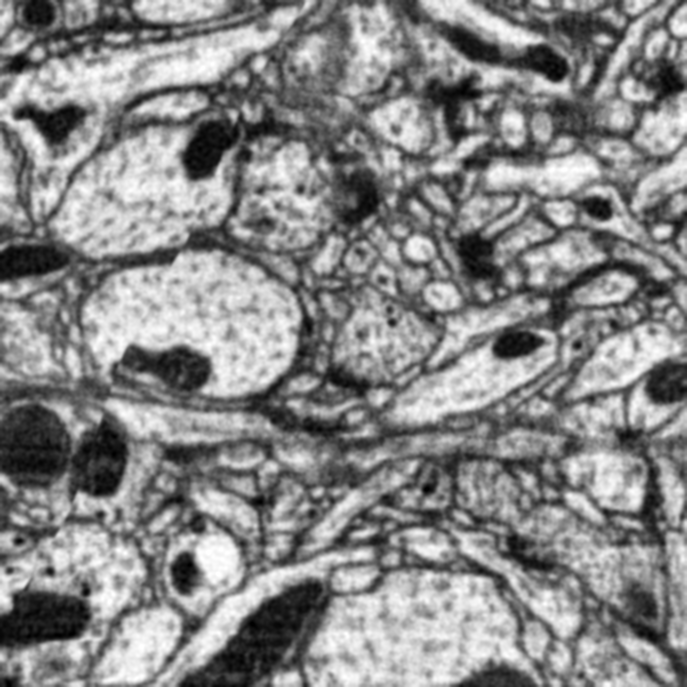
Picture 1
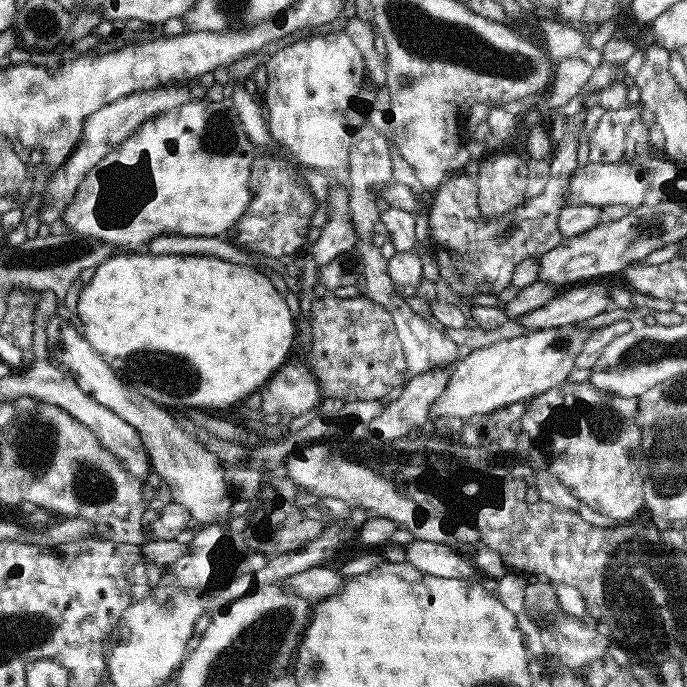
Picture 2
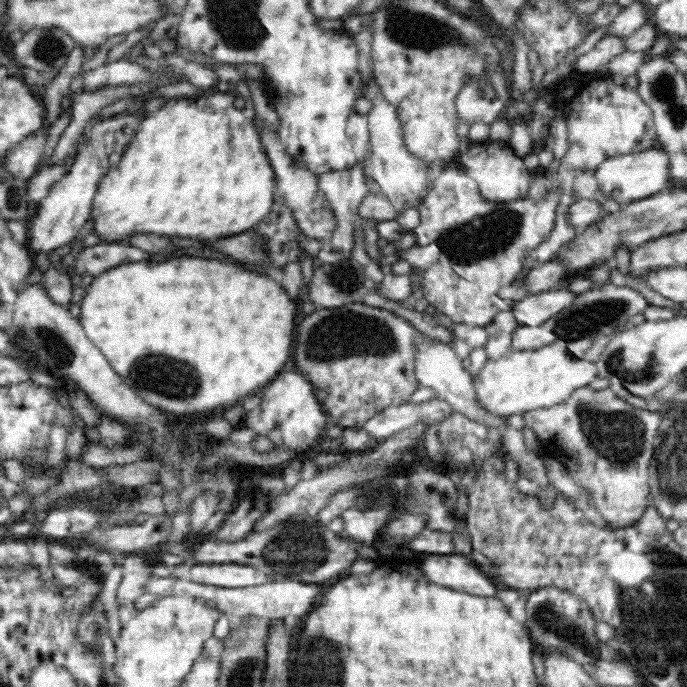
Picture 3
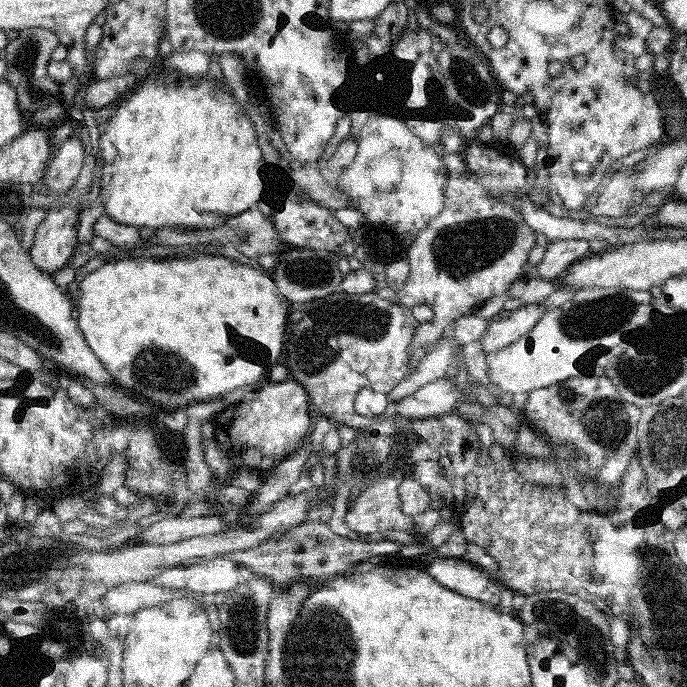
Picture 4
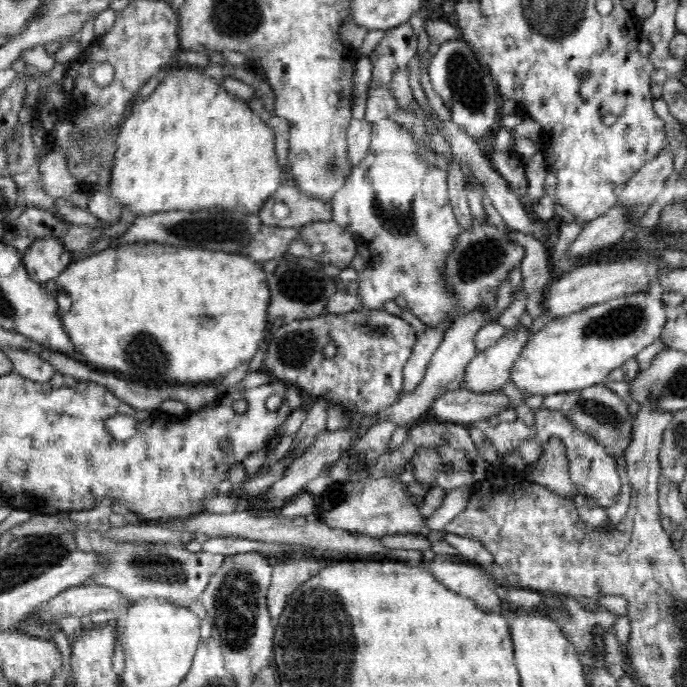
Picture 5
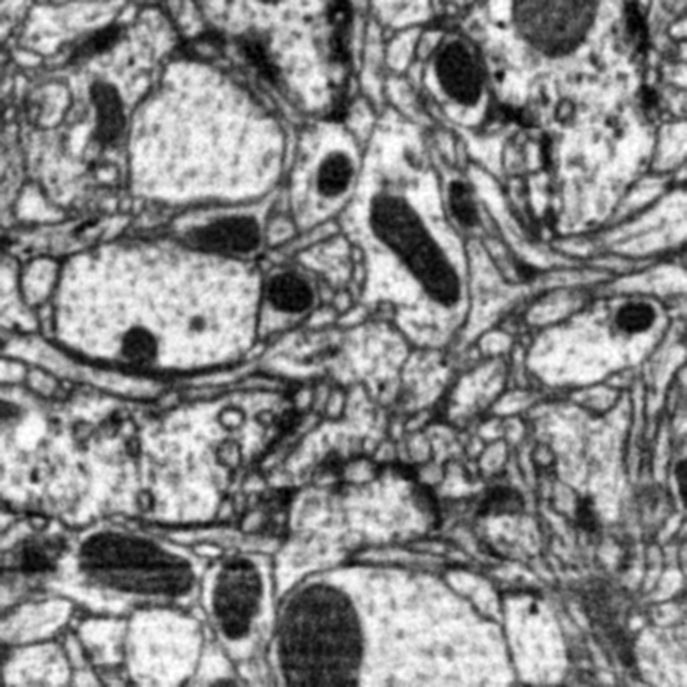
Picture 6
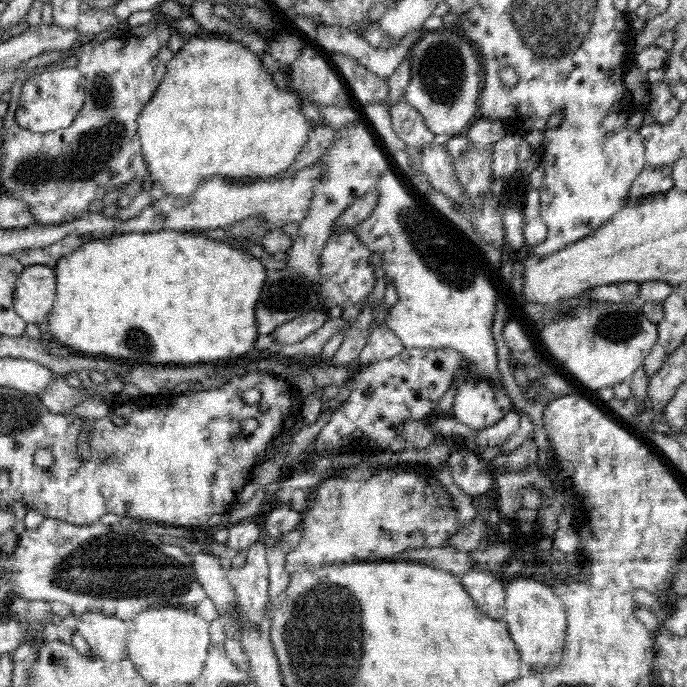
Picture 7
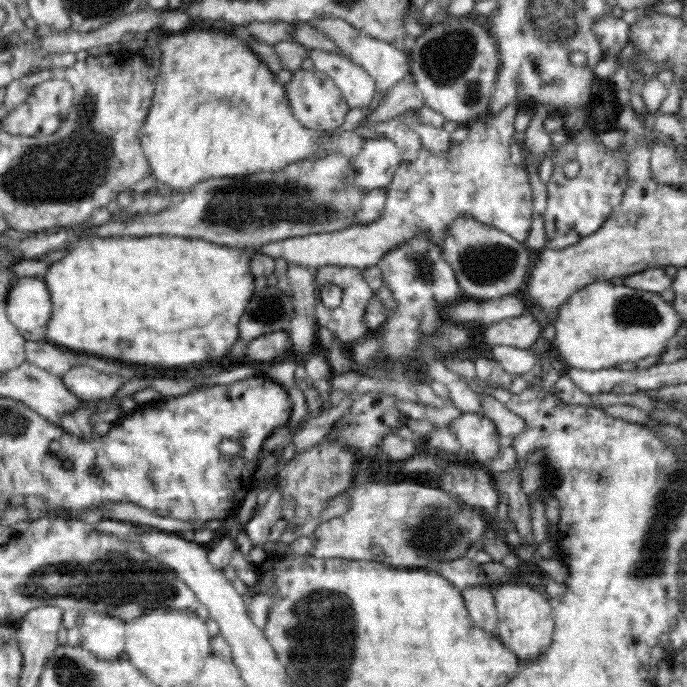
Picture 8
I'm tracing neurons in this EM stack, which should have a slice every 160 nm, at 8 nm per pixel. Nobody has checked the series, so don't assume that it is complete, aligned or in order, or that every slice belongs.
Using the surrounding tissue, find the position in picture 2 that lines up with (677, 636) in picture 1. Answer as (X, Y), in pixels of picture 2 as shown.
(673, 644)

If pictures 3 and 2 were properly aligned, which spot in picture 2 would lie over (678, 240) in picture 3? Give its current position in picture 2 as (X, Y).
(686, 248)

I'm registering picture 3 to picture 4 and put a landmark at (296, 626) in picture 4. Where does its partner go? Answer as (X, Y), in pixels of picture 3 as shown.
(296, 627)

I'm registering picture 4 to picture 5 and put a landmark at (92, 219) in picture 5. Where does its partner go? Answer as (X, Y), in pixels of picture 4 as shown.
(100, 226)

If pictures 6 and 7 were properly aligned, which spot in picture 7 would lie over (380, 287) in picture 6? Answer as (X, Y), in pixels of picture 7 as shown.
(393, 276)

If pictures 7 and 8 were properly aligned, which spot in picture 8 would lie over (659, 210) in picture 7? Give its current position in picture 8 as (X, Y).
(669, 201)

